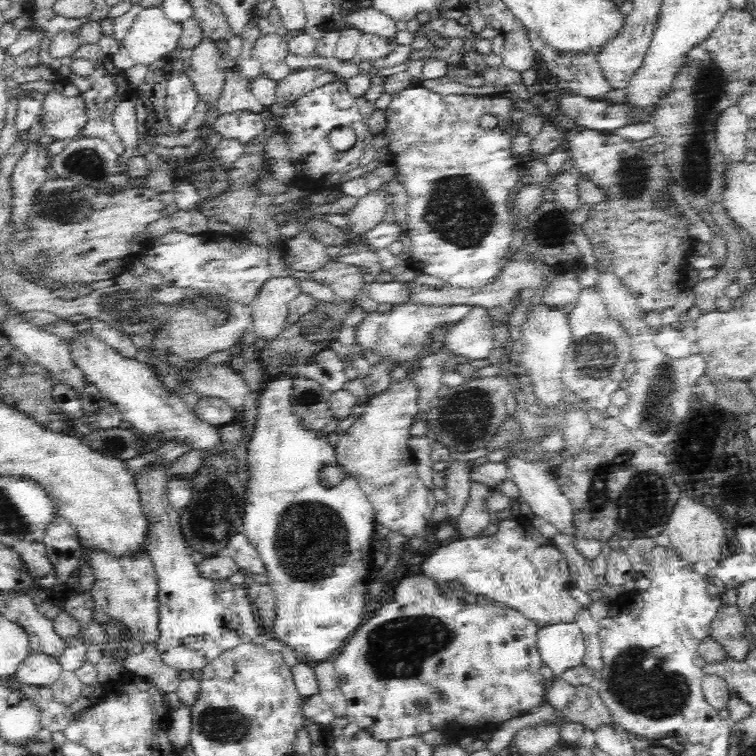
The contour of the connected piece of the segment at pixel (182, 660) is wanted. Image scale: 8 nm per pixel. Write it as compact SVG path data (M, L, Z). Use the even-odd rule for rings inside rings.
M154 462L142 468L142 472L135 475L140 502L144 512L147 512L147 519L151 522L150 534L147 536L148 553L155 566L156 575L159 579L159 632L160 636L155 642L157 652L161 660L168 666L181 670L202 670L211 660L219 657L223 652L236 648L246 643L252 643L256 636L262 634L263 625L256 617L256 611L248 599L245 584L235 585L228 580L208 580L200 575L197 568L195 551L186 543L186 539L179 525L180 513L176 512L168 500L168 481L172 479L169 466ZM186 636L196 636L200 642L198 650L188 650L182 646L182 640Z

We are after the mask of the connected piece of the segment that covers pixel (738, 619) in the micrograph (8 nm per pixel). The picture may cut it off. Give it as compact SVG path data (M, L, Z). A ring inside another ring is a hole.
M724 604L710 628L710 637L722 648L727 657L744 661L749 653L749 639L744 616L736 604Z

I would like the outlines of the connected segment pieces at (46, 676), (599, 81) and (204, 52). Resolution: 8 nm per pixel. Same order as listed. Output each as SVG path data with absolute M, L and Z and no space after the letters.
M30 653L18 667L16 675L24 686L51 688L61 675L61 666L54 657Z
M545 44L538 52L539 61L546 63L548 71L558 80L568 82L568 89L577 96L605 101L610 92L594 53L580 53L578 57L560 54Z
M203 36L192 50L190 69L186 73L199 98L208 99L212 108L222 93L228 72L218 49L214 40Z

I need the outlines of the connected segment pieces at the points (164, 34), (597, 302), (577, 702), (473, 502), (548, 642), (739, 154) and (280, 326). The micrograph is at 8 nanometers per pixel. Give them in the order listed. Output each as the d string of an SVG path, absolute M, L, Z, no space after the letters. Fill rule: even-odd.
M154 6L142 9L129 30L124 48L136 60L136 65L149 67L178 46L183 28L164 14L162 6Z
M583 288L573 309L567 314L574 340L596 334L610 342L624 336L624 328L608 315L607 306L595 288Z
M589 685L576 687L576 696L563 710L559 711L564 722L580 723L584 730L598 730L604 725L617 728L612 713L606 708L597 690Z
M471 482L466 506L454 522L462 537L476 537L491 530L490 513L486 506L486 498L491 494L488 485Z
M556 624L540 627L537 633L536 646L543 664L551 668L555 676L575 666L580 666L586 650L585 637L577 624Z
M730 106L716 118L715 136L722 161L744 160L749 150L750 120L738 106Z
M292 276L270 277L261 286L252 301L257 338L272 340L287 327L289 306L300 293L298 279Z

